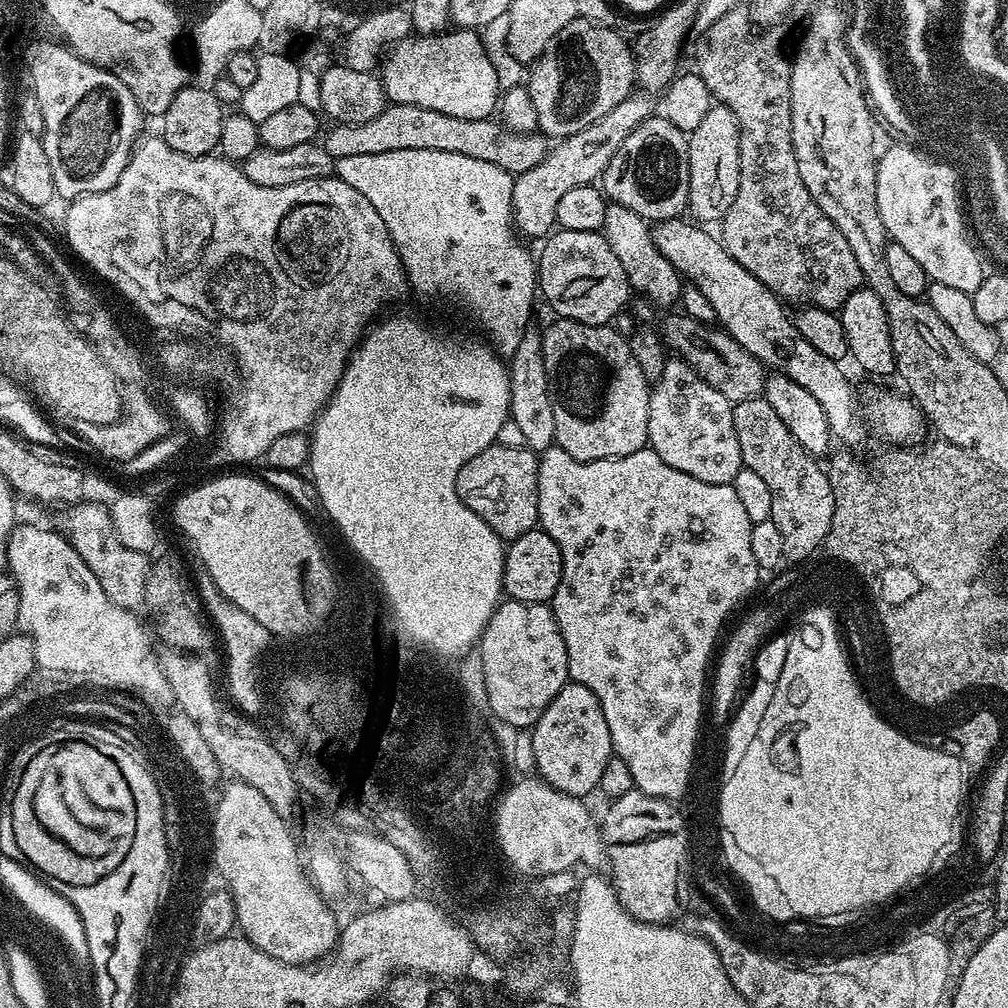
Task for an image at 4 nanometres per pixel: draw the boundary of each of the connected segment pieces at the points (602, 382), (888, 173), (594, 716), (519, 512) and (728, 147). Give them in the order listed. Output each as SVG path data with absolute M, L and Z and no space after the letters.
M563 318L553 319L553 324L548 329L543 329L542 354L546 362L548 371L548 393L550 402L554 406L554 434L556 435L555 447L566 450L570 458L581 460L582 462L594 462L595 460L613 460L622 458L626 454L634 454L642 450L648 444L648 393L650 391L650 381L642 374L642 366L638 366L638 358L630 350L627 339L615 332L615 327L603 324L583 324L577 320L566 320Z
M886 150L876 161L876 201L878 214L882 214L882 226L888 232L889 241L903 246L922 265L922 270L926 270L931 283L954 286L954 290L969 294L982 286L986 273L983 270L981 253L966 223L961 181L950 165L923 159L921 155L913 156L911 152Z
M571 682L565 684L530 731L535 771L540 779L562 794L581 798L587 797L587 792L595 793L599 789L602 769L614 753L606 714L602 714L602 706L589 688Z
M491 444L458 470L456 493L501 540L511 542L538 524L538 456L531 448Z
M717 103L706 114L706 118L702 118L702 123L698 125L698 130L687 133L688 138L688 161L690 162L690 194L688 195L687 211L692 212L691 219L699 222L701 225L711 225L711 220L715 222L723 221L726 210L730 210L730 202L734 202L734 194L738 194L738 182L740 181L740 127L734 118L734 114L727 108L726 105Z

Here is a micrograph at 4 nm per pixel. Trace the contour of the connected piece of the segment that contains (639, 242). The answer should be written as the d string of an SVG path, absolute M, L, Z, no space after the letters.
M609 203L602 234L607 238L610 250L614 250L618 262L622 262L622 270L628 276L629 285L635 291L636 288L640 291L637 293L643 294L656 306L677 303L681 295L682 277L658 250L652 238L649 221L634 214L634 210L626 210L626 206Z

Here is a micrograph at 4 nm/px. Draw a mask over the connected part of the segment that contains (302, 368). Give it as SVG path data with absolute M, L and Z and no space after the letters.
M156 134L149 140L141 139L137 143L126 170L122 170L122 178L118 178L118 182L114 182L110 190L78 196L67 207L64 232L68 235L69 246L80 255L79 259L84 264L92 260L92 256L100 256L100 260L116 260L116 264L120 264L120 268L124 268L124 272L128 272L132 280L140 280L140 284L144 284L148 292L156 288L160 296L176 296L176 300L184 300L184 304L200 304L200 308L208 312L208 320L212 320L212 332L228 336L228 340L232 340L232 344L240 348L240 360L244 360L244 372L248 372L248 404L244 404L244 416L240 416L240 424L232 428L232 450L228 456L233 461L256 460L259 456L261 459L267 453L270 442L282 438L282 434L304 432L327 406L356 345L364 339L364 333L385 311L383 308L387 304L394 303L410 288L408 275L404 272L398 250L390 238L390 230L386 230L386 222L382 222L378 210L370 206L370 201L364 195L358 194L354 186L342 182L334 174L306 182L294 182L294 186L258 186L250 182L243 167L237 166L233 161L216 154L180 154L178 150L174 150L174 146L166 143L163 135Z

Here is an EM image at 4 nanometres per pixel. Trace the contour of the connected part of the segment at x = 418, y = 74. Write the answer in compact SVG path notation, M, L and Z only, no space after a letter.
M470 28L445 30L439 34L420 34L415 38L399 40L391 45L382 60L384 95L394 104L413 104L426 110L438 110L442 114L454 114L454 118L478 118L483 120L497 111L502 96L500 76L480 41L481 33Z

